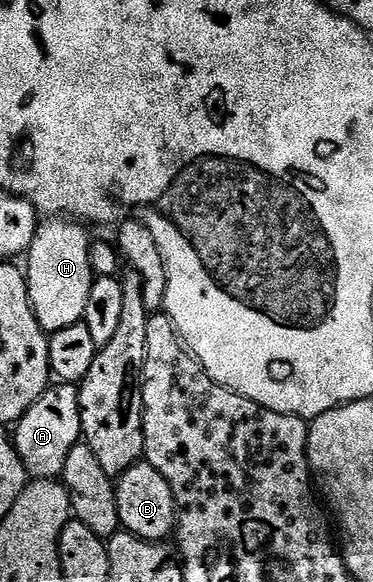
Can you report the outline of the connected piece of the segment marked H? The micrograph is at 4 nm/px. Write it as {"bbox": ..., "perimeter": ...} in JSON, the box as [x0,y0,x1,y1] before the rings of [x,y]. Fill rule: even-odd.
{"bbox":[26,218,94,334],"perimeter":[[[68,218],[45,219],[37,227],[34,242],[26,253],[30,306],[49,334],[81,323],[86,314],[86,302],[90,298],[94,277],[90,266],[92,240],[83,227],[87,228],[83,223]]]}

